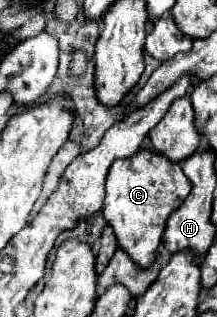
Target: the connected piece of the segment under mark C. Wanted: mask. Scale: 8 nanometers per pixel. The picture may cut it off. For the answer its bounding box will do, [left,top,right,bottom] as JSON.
[103,149,191,267]

